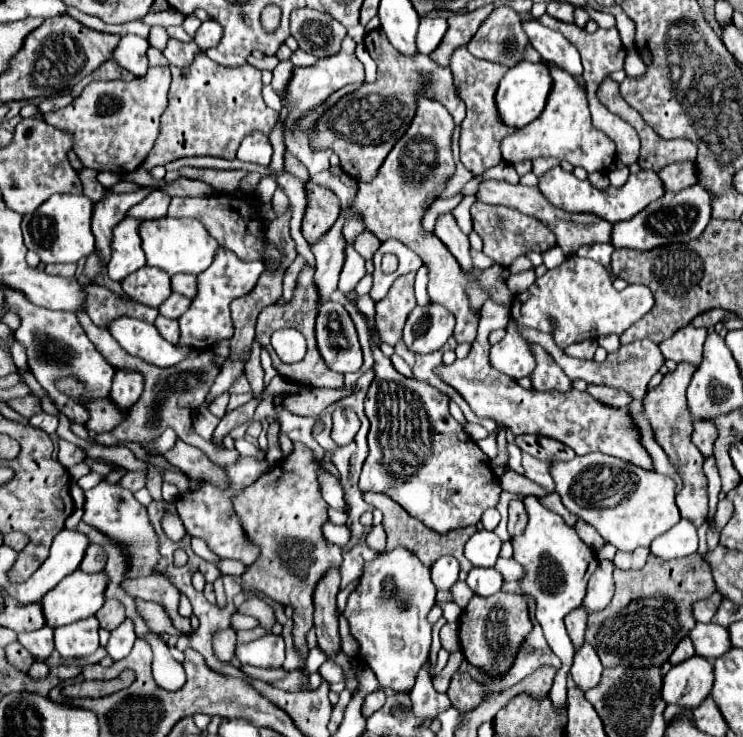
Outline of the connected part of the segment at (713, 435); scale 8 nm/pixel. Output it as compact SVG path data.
M695 419L693 421L693 443L697 445L697 449L703 453L703 457L713 455L713 443L717 439L717 427L713 421L703 421L703 419Z

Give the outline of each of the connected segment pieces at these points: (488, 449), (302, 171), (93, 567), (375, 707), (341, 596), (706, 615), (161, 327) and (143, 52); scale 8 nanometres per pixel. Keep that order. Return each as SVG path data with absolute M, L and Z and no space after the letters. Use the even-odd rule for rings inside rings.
M498 430L491 433L486 439L477 441L479 448L489 457L490 460L495 458L498 454L498 448L496 444L496 436Z
M289 151L288 155L284 161L284 169L286 172L291 173L292 175L299 177L305 181L308 181L310 178L309 172L307 171L306 167Z
M91 543L85 551L85 559L81 561L79 569L85 573L99 573L105 569L105 563L107 563L107 553L105 553L103 545Z
M377 691L377 693L373 693L373 695L369 695L367 699L365 699L365 703L363 703L363 717L371 717L375 711L379 711L381 707L385 705L385 693L383 691Z
M359 578L351 582L343 591L340 591L337 595L337 607L338 607L338 616L342 614L346 607L347 598L350 595L351 591L357 587L359 584Z
M715 591L713 595L697 601L697 603L693 605L695 619L697 619L699 623L711 623L711 617L715 615L715 611L717 611L717 607L721 605L723 599L725 599L725 597L723 597L719 591Z
M159 315L153 323L157 327L157 331L161 333L161 337L169 343L177 343L179 341L179 325L175 319L167 319L163 315Z
M125 35L125 37L121 37L117 51L113 51L113 59L121 67L127 67L127 71L131 71L133 75L143 77L149 67L147 49L149 49L147 39L137 37L137 35Z

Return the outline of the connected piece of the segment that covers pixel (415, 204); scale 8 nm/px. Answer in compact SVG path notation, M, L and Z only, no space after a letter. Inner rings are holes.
M419 97L417 105L419 105L417 115L415 115L409 131L395 143L395 147L383 161L377 177L369 183L361 183L361 181L357 183L355 199L351 203L351 209L345 213L361 217L365 223L365 229L379 237L381 242L389 237L395 237L421 257L421 261L427 265L427 271L429 271L431 301L441 303L441 305L449 307L449 311L453 311L453 315L457 319L453 337L459 343L473 343L479 317L473 315L473 311L469 311L469 301L465 295L467 279L477 277L477 279L481 279L481 283L487 289L495 289L495 299L499 303L511 301L513 293L509 291L509 287L505 283L501 283L501 279L497 279L497 275L503 271L503 267L493 265L491 269L485 269L485 271L473 269L471 275L465 275L461 271L461 267L457 267L457 261L453 259L453 255L449 255L449 249L441 243L441 239L435 233L423 229L423 225L421 225L423 213L429 209L433 199L445 189L445 183L455 173L455 161L453 161L453 153L451 153L451 137L453 137L455 123L453 123L449 111L445 111L445 107L441 107L441 103L437 103L433 99Z

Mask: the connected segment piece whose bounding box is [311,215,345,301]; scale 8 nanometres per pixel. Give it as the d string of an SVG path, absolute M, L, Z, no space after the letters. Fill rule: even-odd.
M339 215L337 223L329 229L325 237L321 237L321 243L315 243L311 249L315 253L317 265L315 265L315 283L321 291L321 299L327 301L333 289L337 289L339 273L345 261L345 239L343 239L343 225L345 215Z

